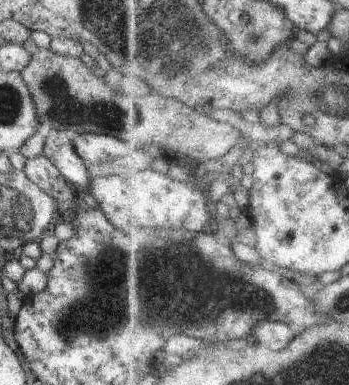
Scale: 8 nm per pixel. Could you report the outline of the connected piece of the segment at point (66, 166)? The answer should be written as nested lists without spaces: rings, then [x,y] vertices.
[[[51,130],[46,132],[43,155],[60,171],[77,193],[87,192],[91,176],[87,171],[87,163],[75,151],[71,138],[65,131]]]

